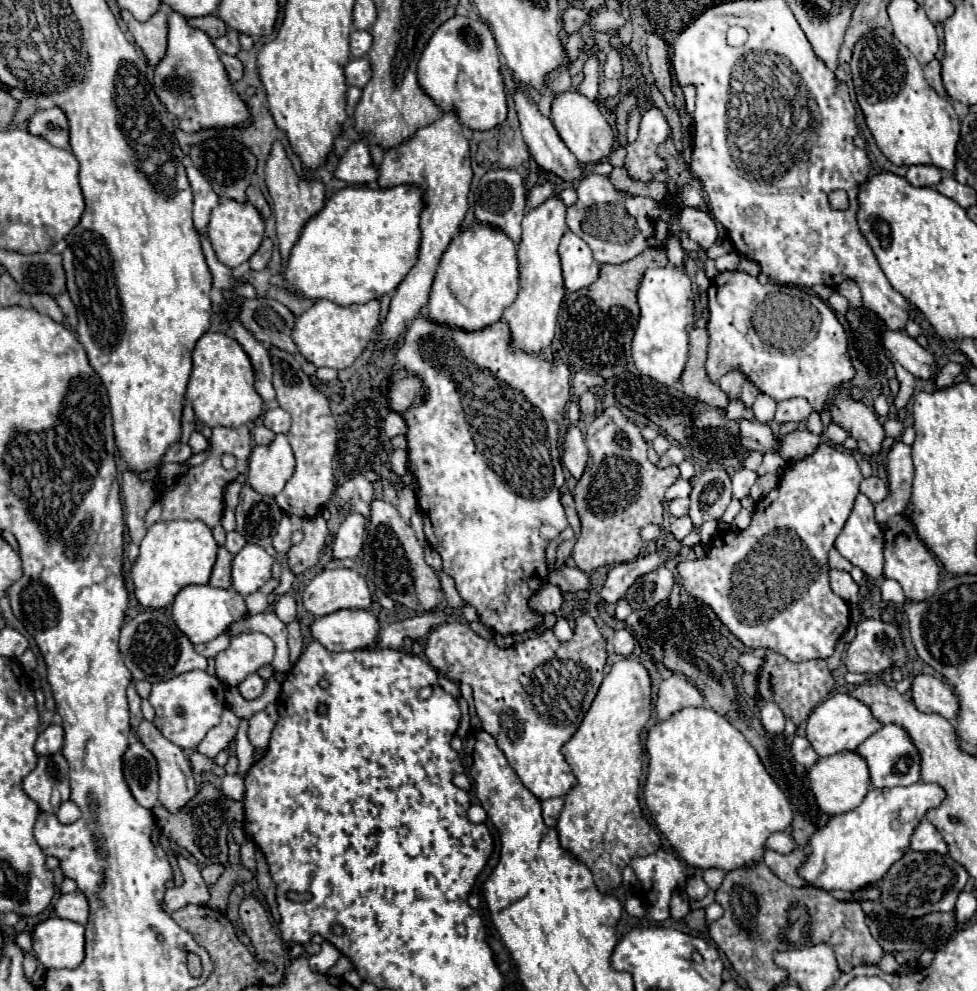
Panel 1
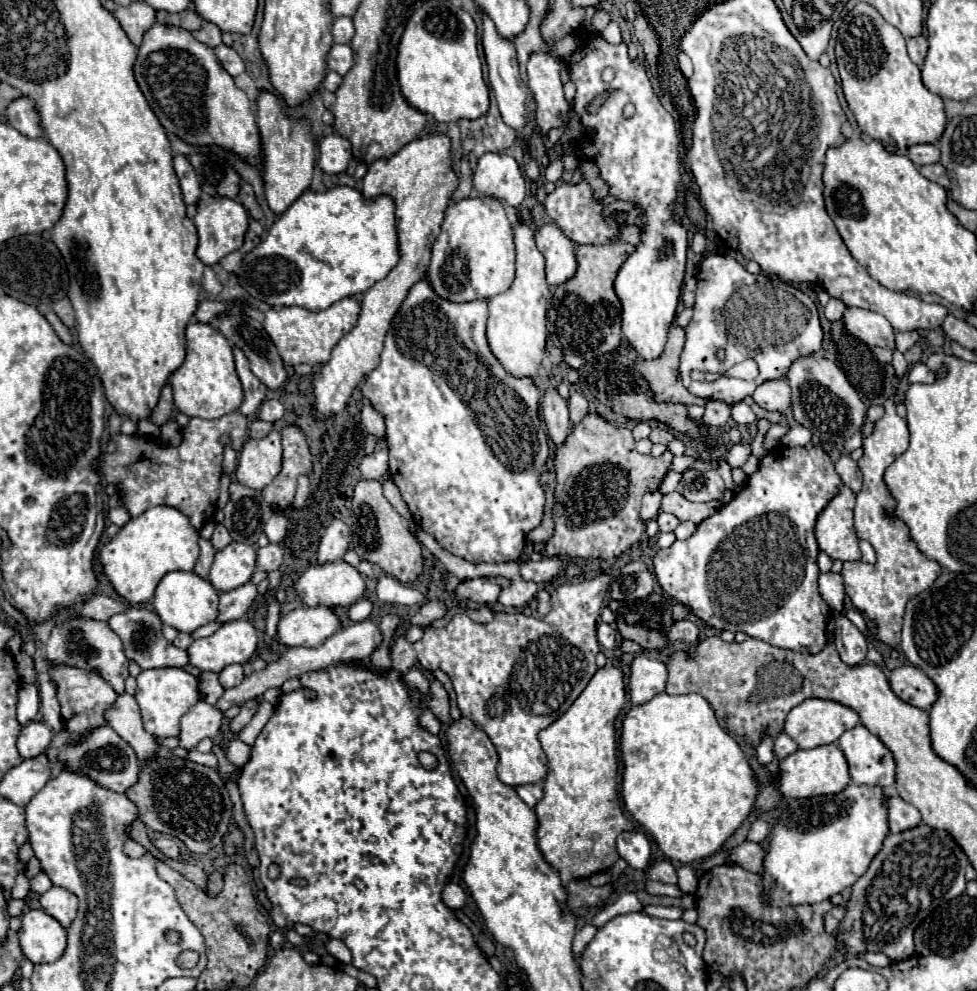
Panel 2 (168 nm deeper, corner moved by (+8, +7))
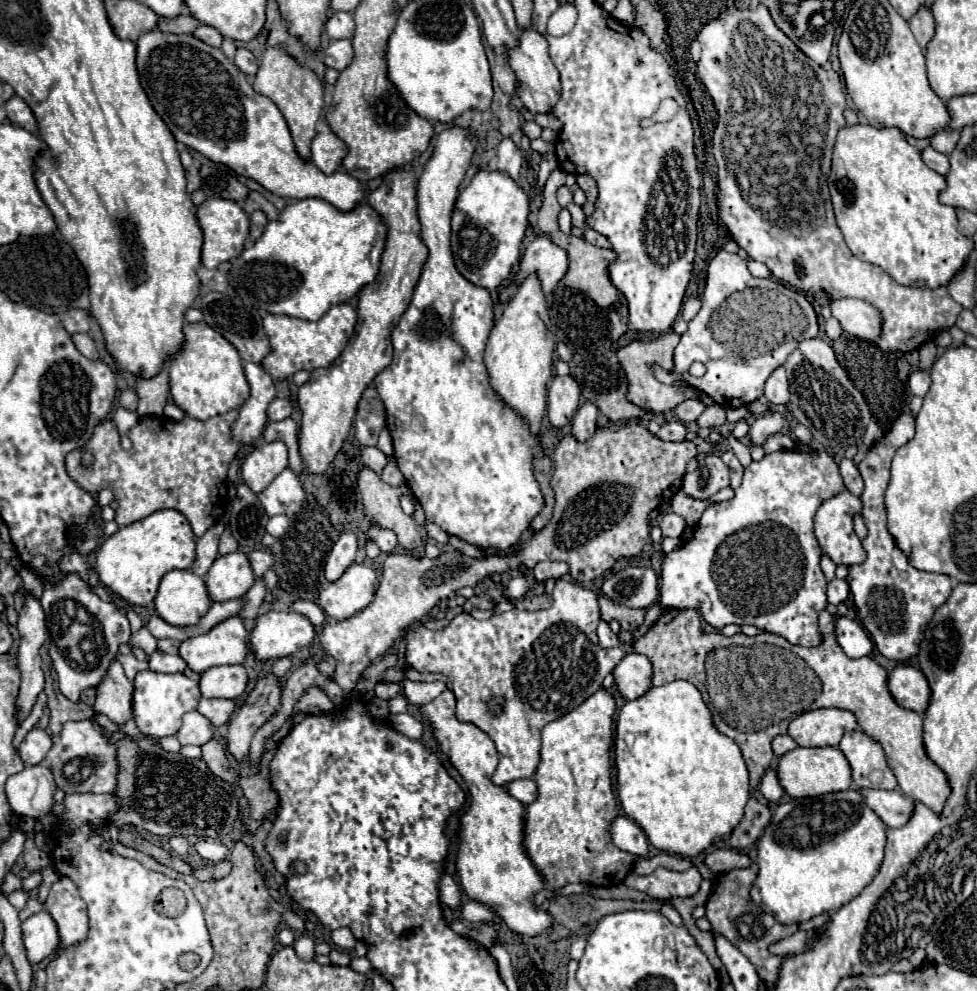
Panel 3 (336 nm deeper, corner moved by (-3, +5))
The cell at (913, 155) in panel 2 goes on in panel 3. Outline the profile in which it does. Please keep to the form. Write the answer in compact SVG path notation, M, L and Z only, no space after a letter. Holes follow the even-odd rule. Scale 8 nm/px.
M938 131L930 137L930 145L936 147L936 151L944 153L944 155L950 155L952 149L956 147L960 139L960 131Z

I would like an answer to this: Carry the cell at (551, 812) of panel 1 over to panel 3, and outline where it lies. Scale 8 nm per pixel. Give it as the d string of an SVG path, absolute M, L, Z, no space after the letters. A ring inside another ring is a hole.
M516 779L516 781L510 781L506 785L506 791L522 801L522 803L532 803L532 799L536 799L536 783L532 783L532 779Z

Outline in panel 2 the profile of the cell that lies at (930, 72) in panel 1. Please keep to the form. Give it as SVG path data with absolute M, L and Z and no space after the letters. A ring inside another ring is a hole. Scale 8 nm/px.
M921 35L921 37L915 37L915 39L909 39L907 41L907 49L909 49L909 57L911 61L917 65L917 67L923 67L925 63L925 55L927 55L927 39Z

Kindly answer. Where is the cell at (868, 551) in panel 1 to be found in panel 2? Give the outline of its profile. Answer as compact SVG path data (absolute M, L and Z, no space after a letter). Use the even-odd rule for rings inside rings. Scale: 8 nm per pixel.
M843 487L817 519L815 537L819 549L825 551L831 559L859 561L863 555L859 549L859 537L853 527L853 507L855 493L849 487Z

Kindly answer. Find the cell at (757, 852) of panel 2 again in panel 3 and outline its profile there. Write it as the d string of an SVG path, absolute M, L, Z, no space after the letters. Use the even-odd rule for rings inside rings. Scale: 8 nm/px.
M716 849L706 855L704 863L708 865L708 869L714 875L718 875L718 873L728 873L732 869L748 867L750 859L746 855L740 855L738 851L732 851L732 849Z

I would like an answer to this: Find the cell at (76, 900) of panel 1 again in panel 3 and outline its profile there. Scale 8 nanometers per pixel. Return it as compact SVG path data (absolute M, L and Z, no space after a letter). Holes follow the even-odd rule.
M58 877L58 881L54 881L50 887L50 893L48 893L48 899L44 905L46 905L46 911L50 913L50 917L54 919L54 923L58 927L60 945L52 955L48 955L46 959L42 959L38 963L40 969L46 969L46 965L50 961L54 961L56 957L60 957L60 953L66 947L80 945L88 933L86 907L84 907L84 901L80 899L78 889L72 883L72 879Z

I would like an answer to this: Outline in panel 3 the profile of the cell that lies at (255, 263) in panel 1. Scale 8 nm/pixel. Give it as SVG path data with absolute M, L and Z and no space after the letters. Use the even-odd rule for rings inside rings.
M254 211L250 215L250 235L248 235L246 243L252 243L252 239L260 237L260 231L264 231L264 223L268 223L268 219L262 211Z

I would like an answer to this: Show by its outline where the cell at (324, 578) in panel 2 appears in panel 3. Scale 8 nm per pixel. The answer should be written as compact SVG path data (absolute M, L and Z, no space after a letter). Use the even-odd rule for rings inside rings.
M354 563L346 569L346 573L334 581L334 583L328 583L322 591L320 591L320 597L318 597L318 605L320 609L332 617L332 619L348 619L352 617L354 613L362 611L372 599L374 599L374 593L376 593L376 573L374 569L370 569L368 565L364 563Z

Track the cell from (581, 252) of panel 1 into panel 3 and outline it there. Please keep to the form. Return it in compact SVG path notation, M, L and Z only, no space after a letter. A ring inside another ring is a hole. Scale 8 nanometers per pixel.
M540 235L530 245L526 245L526 249L520 257L520 263L518 263L518 271L516 271L512 283L508 283L504 289L500 289L498 301L502 305L506 305L512 299L512 295L516 293L518 285L528 275L536 275L540 279L542 291L550 293L556 289L558 281L564 277L564 271L568 271L566 251L556 247L548 237Z

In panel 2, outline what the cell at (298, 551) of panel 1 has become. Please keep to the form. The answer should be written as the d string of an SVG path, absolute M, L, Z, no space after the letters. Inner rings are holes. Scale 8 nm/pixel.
M269 543L267 547L259 547L257 549L257 569L263 571L273 571L279 569L283 559L285 559L285 545L279 543Z

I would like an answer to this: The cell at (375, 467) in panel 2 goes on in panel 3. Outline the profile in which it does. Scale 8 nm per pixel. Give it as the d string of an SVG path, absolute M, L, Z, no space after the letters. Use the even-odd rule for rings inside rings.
M360 447L360 459L366 467L372 467L376 473L380 473L388 461L388 457L378 447Z

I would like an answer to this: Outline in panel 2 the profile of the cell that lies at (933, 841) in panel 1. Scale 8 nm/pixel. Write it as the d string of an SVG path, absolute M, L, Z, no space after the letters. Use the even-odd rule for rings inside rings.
M893 795L887 805L889 805L889 829L891 829L891 833L903 833L903 831L909 831L909 829L923 825L921 813L913 805L905 803L901 797Z

